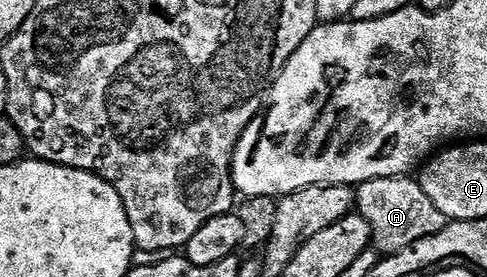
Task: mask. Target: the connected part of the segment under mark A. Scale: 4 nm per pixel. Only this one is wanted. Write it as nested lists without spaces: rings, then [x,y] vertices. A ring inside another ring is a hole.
[[[407,176],[373,178],[358,185],[355,206],[358,215],[363,216],[371,227],[371,243],[374,251],[380,254],[405,250],[427,236],[436,236],[449,223],[447,216],[433,206],[433,201],[429,194],[425,194],[418,179]]]

